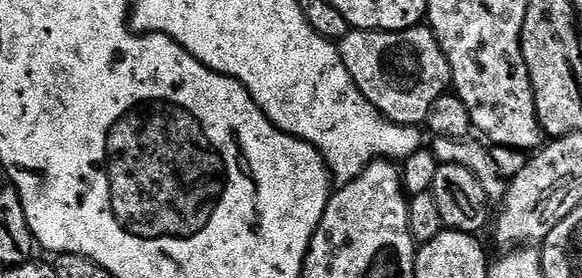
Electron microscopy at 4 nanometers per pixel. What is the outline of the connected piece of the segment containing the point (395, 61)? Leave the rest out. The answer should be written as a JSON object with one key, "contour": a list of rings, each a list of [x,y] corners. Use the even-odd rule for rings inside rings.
{"contour":[[[428,24],[413,25],[403,31],[382,33],[372,29],[353,29],[339,43],[341,58],[351,75],[351,79],[359,87],[359,91],[378,109],[388,121],[397,125],[424,126],[429,120],[431,103],[445,93],[450,92],[453,76],[451,63],[447,63],[447,55],[443,55],[443,47],[435,39],[433,30]]]}

